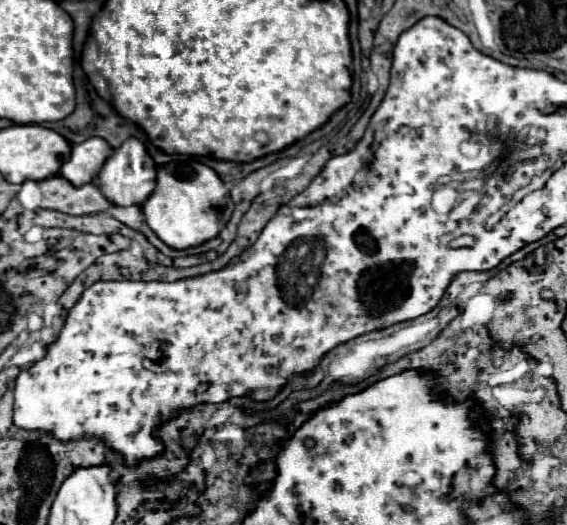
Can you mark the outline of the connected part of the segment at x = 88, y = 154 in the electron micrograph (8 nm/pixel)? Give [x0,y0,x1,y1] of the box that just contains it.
[60,137,114,187]

